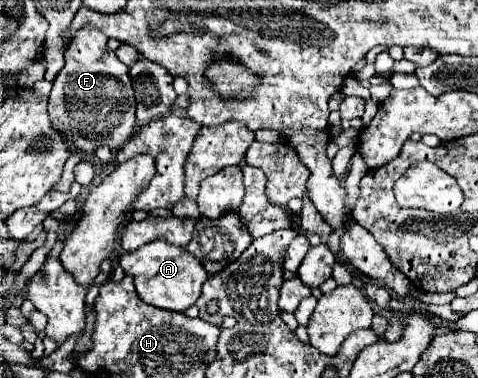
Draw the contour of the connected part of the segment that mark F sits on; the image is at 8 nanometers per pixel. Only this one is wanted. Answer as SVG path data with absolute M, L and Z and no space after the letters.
M85 26L81 32L77 32L71 40L71 44L65 48L65 66L53 80L53 88L49 92L49 118L63 136L67 136L67 144L71 150L77 150L85 156L93 156L99 146L109 146L113 150L123 148L127 140L137 132L135 128L135 96L133 86L129 78L129 68L115 56L113 50L107 46L107 36L99 32L97 28Z

